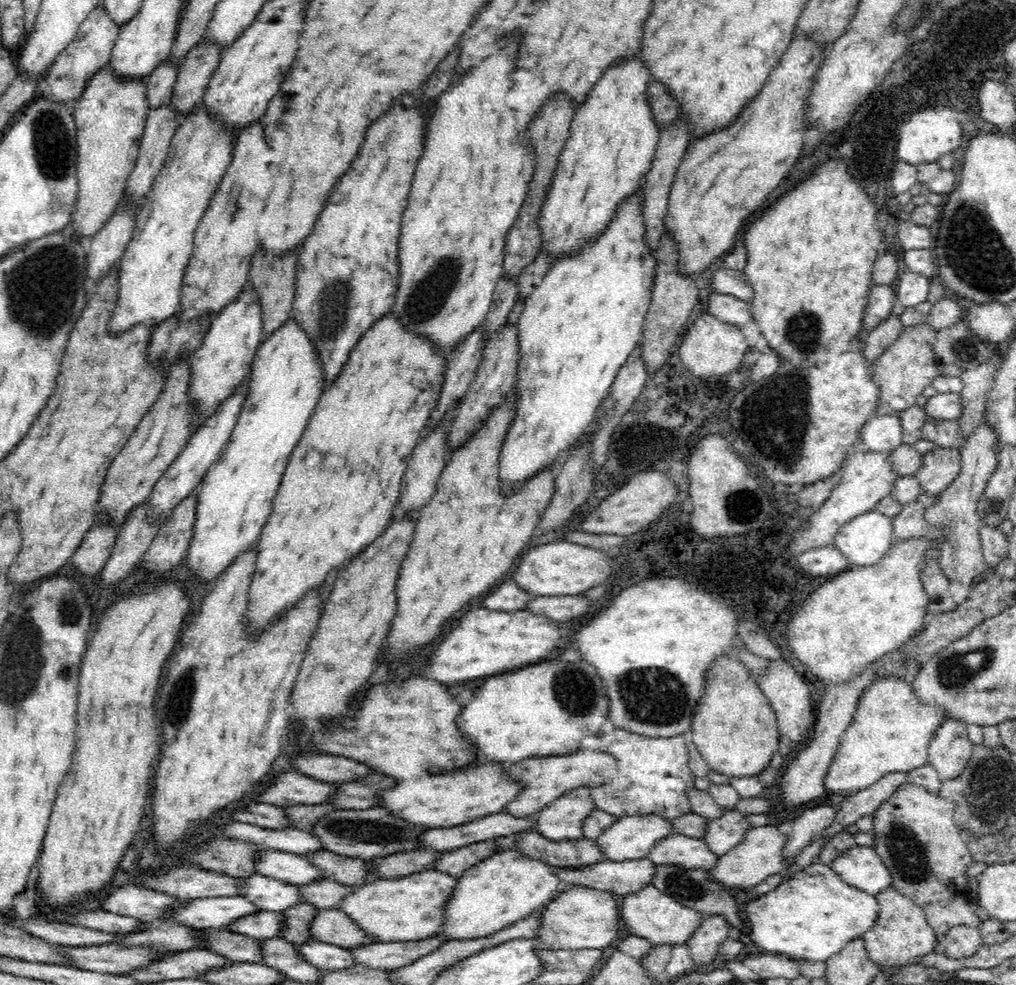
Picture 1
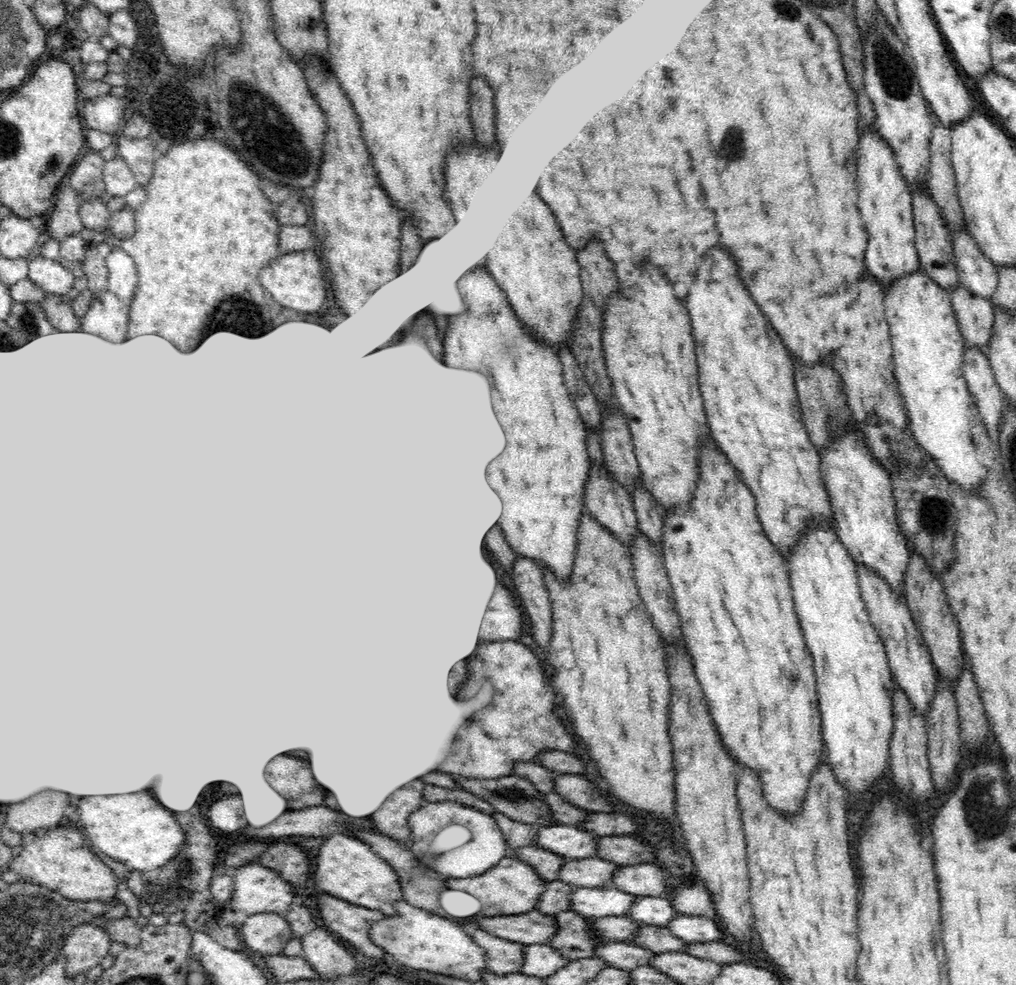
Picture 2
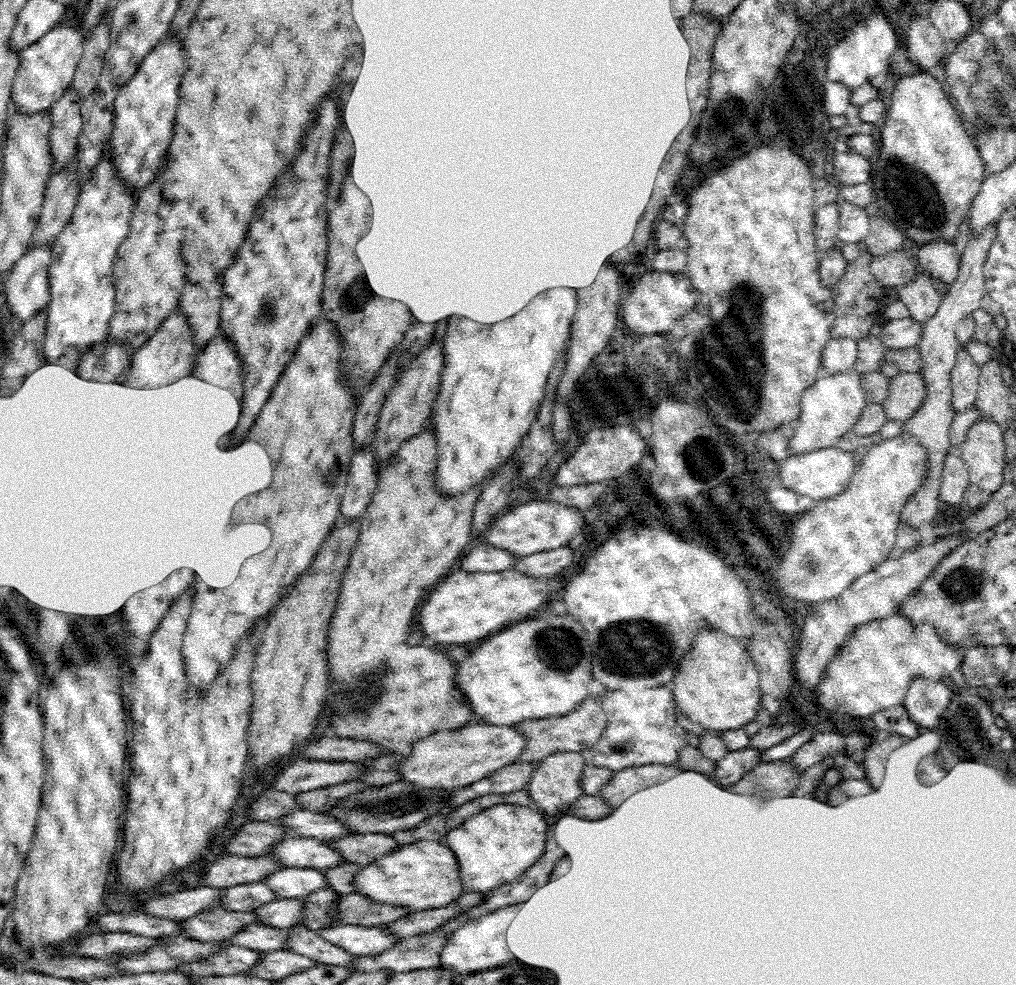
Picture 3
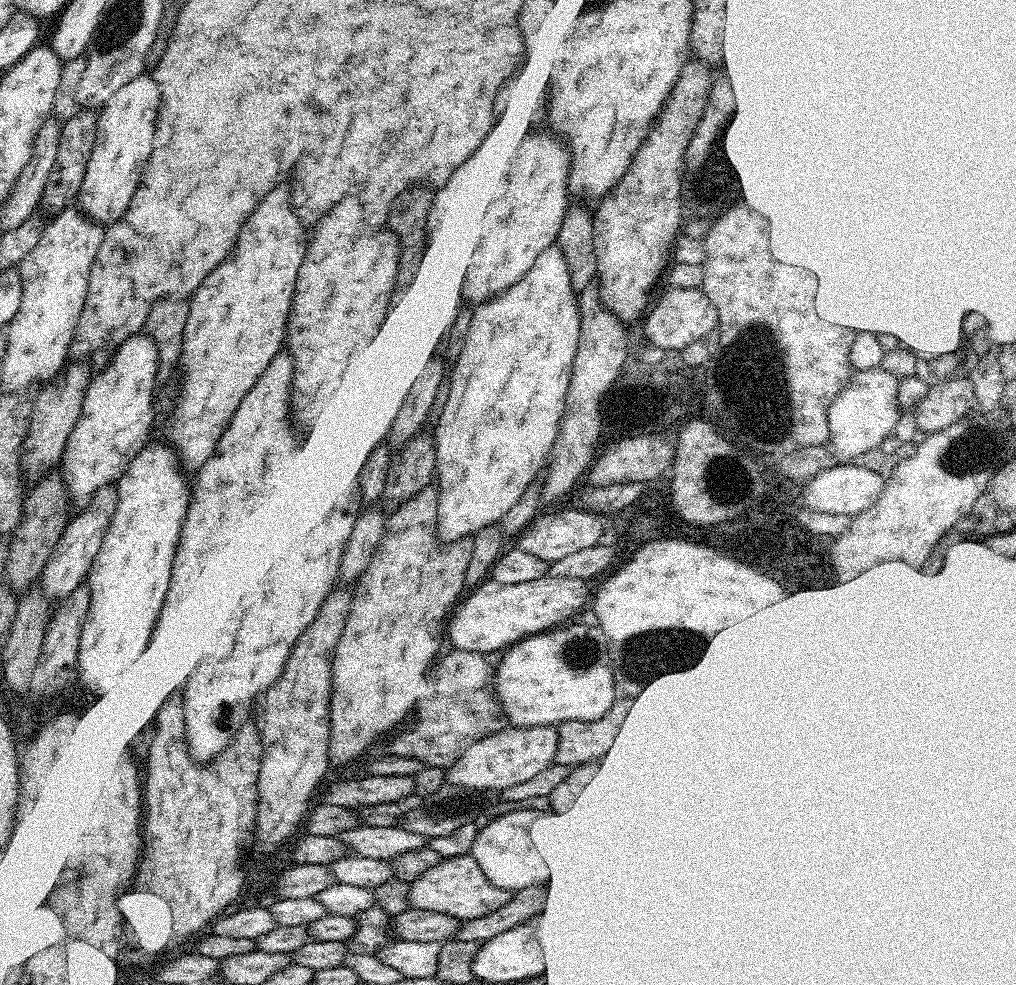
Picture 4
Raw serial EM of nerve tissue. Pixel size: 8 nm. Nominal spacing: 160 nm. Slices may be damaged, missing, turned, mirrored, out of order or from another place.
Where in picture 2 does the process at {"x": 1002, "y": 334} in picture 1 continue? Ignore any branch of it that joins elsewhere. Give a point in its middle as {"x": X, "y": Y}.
{"x": 16, "y": 236}

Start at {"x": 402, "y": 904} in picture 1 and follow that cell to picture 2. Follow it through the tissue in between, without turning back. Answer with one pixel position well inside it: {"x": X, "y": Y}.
{"x": 511, "y": 888}

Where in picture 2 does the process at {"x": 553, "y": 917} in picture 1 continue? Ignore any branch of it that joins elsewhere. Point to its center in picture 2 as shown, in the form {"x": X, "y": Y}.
{"x": 347, "y": 869}

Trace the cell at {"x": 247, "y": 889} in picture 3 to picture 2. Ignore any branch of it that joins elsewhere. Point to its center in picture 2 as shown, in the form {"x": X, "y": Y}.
{"x": 654, "y": 910}

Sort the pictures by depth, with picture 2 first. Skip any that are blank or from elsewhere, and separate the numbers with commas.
2, 4, 3, 1

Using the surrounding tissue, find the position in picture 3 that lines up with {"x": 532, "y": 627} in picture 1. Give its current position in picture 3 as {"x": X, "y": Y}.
{"x": 494, "y": 586}

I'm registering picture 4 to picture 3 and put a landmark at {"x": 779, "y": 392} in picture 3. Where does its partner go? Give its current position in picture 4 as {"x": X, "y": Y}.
{"x": 794, "y": 402}

